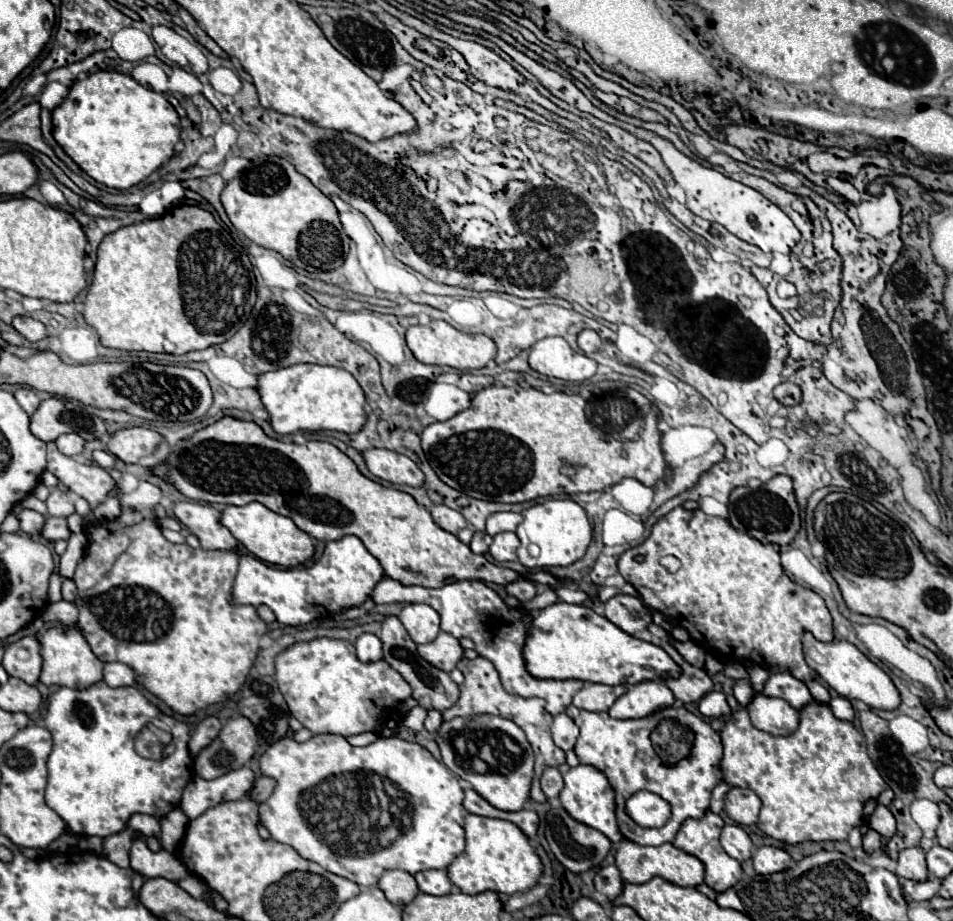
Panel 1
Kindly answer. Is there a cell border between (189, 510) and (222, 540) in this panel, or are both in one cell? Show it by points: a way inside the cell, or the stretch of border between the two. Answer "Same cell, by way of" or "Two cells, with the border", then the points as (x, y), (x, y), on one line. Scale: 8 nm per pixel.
Same cell, by way of (208, 522)

